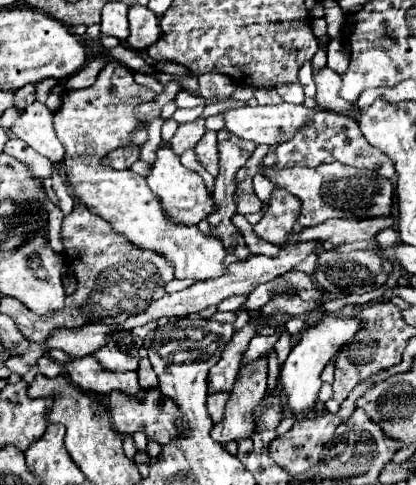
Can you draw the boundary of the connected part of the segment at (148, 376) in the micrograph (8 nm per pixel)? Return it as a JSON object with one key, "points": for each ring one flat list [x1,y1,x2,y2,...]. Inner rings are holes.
{"points":[[148,358,140,360,140,366,138,366,138,382,140,382,140,388,142,390,150,390,150,388,156,388,158,386,158,378,156,378,154,370,150,368,150,360]]}

